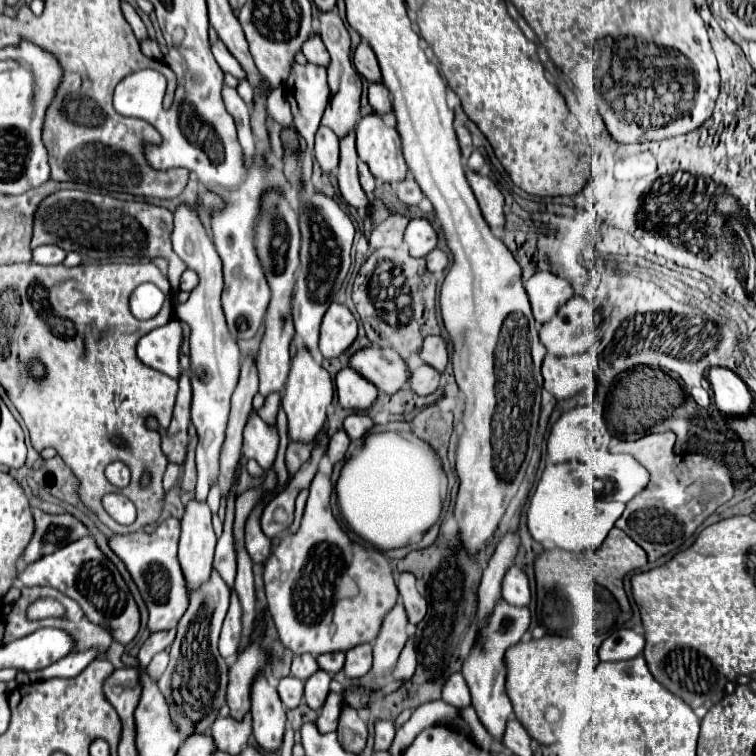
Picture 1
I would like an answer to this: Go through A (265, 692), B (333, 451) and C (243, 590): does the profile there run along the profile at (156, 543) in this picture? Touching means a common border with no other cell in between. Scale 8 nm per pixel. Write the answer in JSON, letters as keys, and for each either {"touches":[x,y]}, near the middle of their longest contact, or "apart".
{"A":"apart","B":"apart","C":"apart"}

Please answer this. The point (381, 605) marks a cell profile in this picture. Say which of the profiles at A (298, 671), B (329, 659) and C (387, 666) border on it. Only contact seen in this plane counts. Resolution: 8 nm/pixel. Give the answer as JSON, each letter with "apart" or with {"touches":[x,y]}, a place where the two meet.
{"A":{"touches":[306,652]},"B":{"touches":[330,652]},"C":{"touches":[382,620]}}

